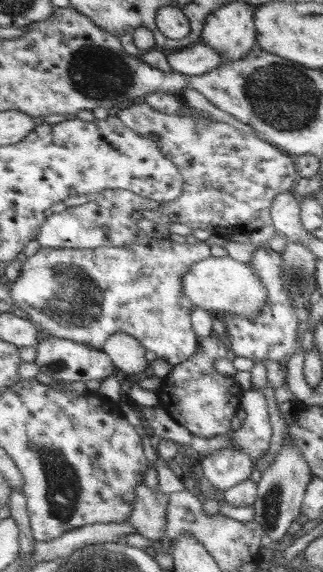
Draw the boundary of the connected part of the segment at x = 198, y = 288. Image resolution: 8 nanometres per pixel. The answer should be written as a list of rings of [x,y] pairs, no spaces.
[[[209,256],[195,262],[182,277],[182,290],[194,308],[205,309],[209,313],[232,314],[245,319],[253,319],[267,302],[267,291],[257,272],[249,262],[237,262],[230,256]]]

